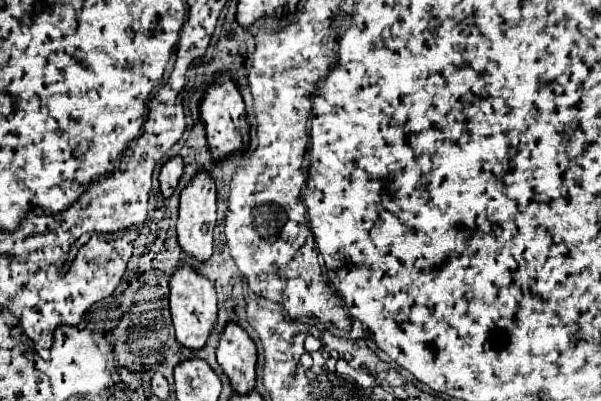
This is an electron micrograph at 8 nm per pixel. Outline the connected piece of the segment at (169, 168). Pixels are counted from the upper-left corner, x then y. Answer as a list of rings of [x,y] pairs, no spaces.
[[[177,155],[173,159],[169,159],[161,173],[159,173],[159,183],[161,183],[161,193],[163,197],[171,197],[173,191],[177,189],[177,183],[179,183],[179,177],[183,173],[183,159]]]

